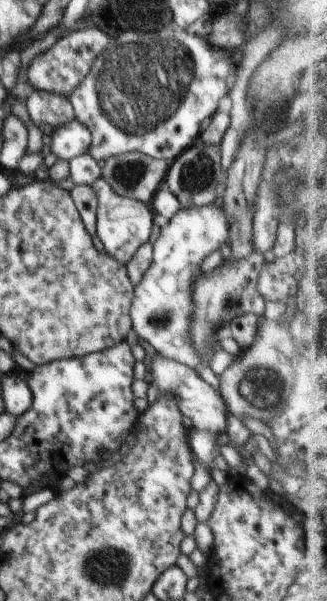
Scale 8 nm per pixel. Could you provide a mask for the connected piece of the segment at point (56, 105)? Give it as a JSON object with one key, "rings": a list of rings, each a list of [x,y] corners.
{"rings":[[[37,91],[30,93],[27,102],[29,118],[35,126],[61,126],[75,118],[71,101],[65,96]]]}

